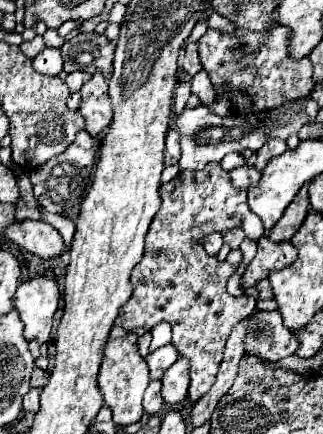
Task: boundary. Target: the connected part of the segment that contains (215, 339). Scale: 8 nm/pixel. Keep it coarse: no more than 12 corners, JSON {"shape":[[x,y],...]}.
{"shape":[[218,163],[160,187],[162,207],[116,325],[166,319],[190,359],[188,399],[216,381],[236,265],[202,249],[214,231],[266,235]]}

